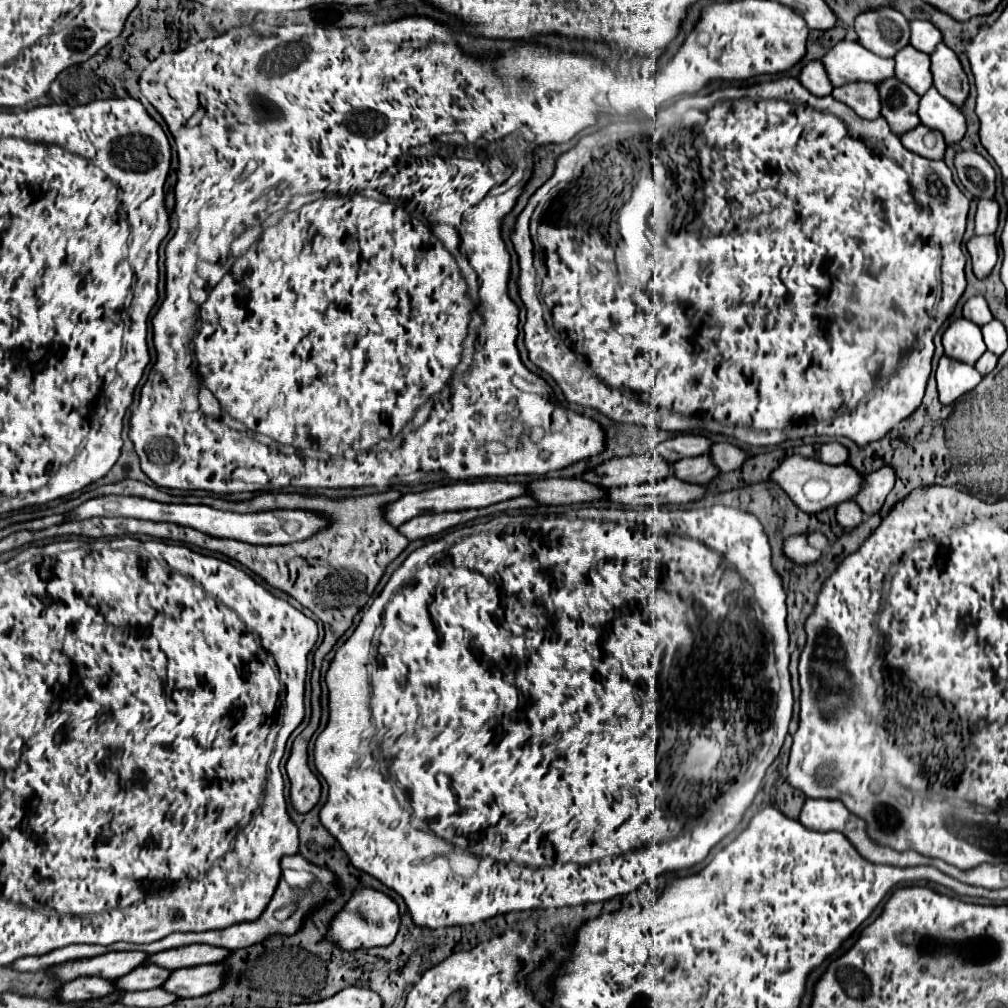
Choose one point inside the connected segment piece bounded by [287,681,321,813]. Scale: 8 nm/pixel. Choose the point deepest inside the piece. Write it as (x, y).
(305, 788)

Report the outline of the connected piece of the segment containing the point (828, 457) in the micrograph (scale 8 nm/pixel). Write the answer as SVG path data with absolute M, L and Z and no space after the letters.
M835 441L835 443L821 445L819 461L825 461L829 465L843 465L843 463L847 463L847 459L849 459L849 451L841 443Z

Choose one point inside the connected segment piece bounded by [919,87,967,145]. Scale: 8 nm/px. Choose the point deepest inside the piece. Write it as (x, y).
(936, 112)

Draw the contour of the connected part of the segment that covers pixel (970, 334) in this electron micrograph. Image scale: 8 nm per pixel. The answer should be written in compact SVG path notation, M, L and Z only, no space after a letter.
M957 319L949 325L949 329L943 333L943 347L947 357L967 365L975 365L975 361L987 349L979 325L967 319Z

